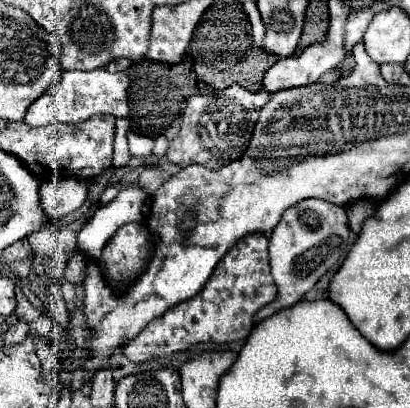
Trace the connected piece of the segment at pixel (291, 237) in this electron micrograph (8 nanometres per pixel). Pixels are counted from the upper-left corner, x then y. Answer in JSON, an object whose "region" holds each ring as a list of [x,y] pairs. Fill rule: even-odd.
{"region":[[[303,199],[291,209],[287,209],[273,229],[273,235],[269,239],[269,257],[271,257],[271,273],[279,287],[279,293],[271,305],[263,307],[255,323],[271,317],[273,313],[295,305],[301,301],[301,297],[313,289],[313,285],[329,271],[333,271],[347,255],[351,243],[349,243],[349,223],[345,209],[339,205],[333,205],[323,199]]]}

